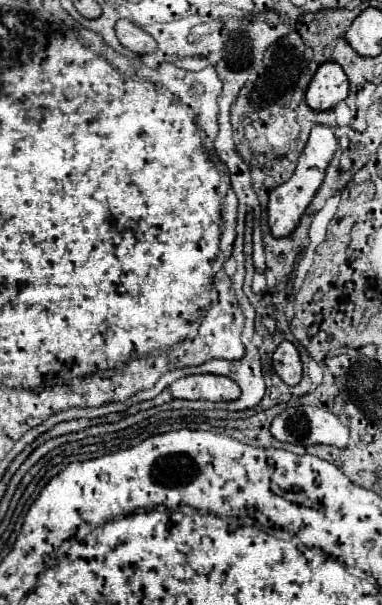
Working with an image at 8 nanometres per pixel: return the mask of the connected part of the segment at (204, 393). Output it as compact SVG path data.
M193 374L175 380L169 388L171 398L181 400L209 400L209 402L229 402L241 396L239 386L227 376L213 374Z

